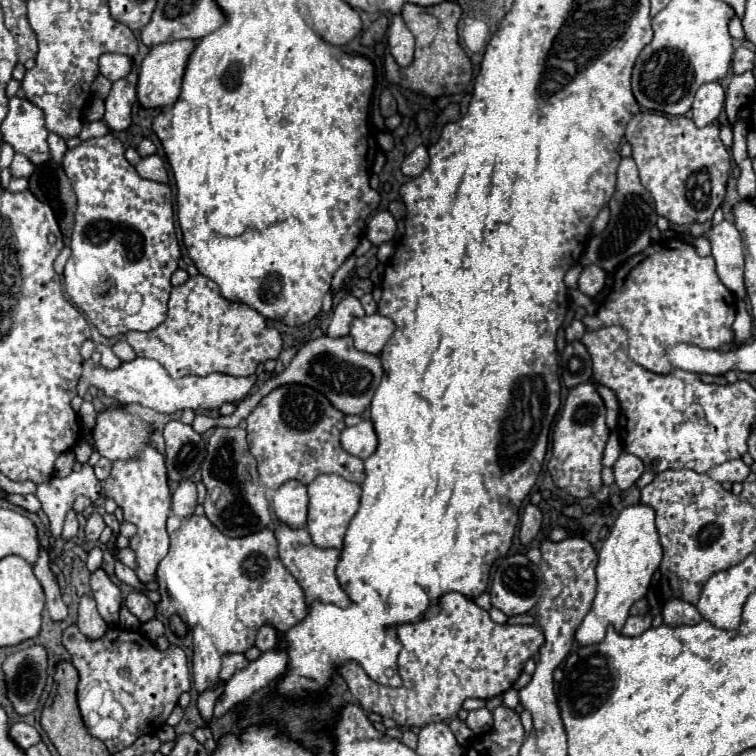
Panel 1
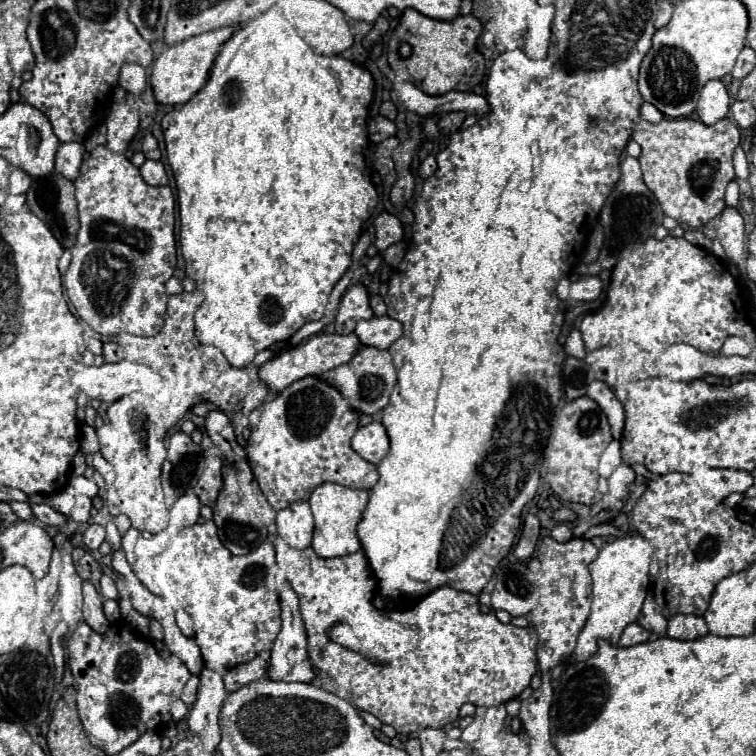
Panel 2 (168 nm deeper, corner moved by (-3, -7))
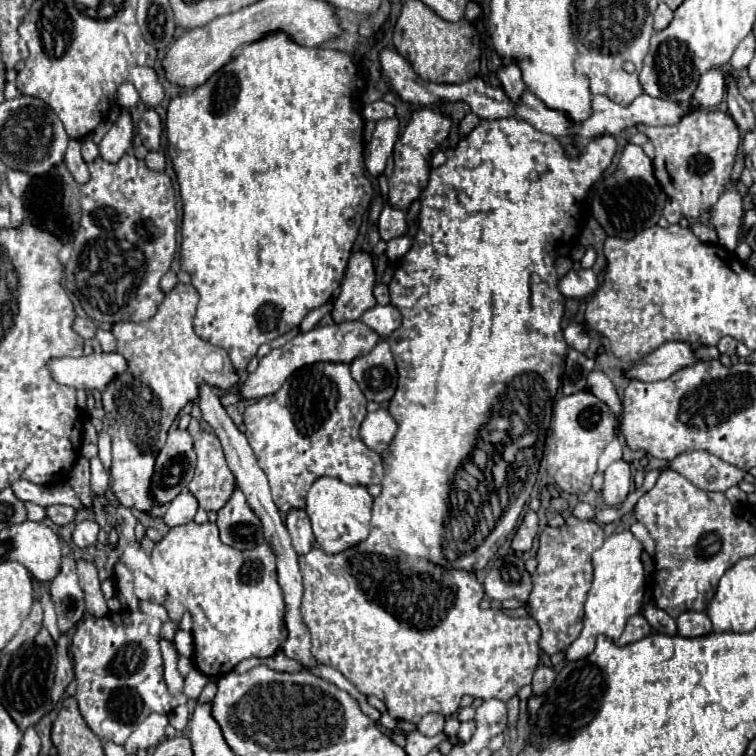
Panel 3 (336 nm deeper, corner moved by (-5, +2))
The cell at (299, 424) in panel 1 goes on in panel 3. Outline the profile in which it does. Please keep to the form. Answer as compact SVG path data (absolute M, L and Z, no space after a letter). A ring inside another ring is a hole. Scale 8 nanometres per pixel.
M317 362L295 372L277 394L263 396L245 408L245 436L259 468L267 474L273 502L281 514L291 508L303 510L305 494L321 476L339 478L351 486L381 484L385 476L381 456L359 438L359 428L367 414L365 406L367 398L351 378L349 364Z

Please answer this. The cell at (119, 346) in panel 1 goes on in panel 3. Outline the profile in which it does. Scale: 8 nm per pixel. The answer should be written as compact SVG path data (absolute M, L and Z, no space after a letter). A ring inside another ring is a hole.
M97 328L95 332L95 338L99 340L103 352L113 352L115 350L115 336L109 332L109 330L103 330L103 328Z

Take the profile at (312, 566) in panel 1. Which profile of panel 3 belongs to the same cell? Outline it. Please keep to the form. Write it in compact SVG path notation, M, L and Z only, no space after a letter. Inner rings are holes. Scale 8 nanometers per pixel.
M373 528L365 542L359 542L357 546L353 546L353 548L341 552L341 554L329 556L321 548L313 546L309 554L299 556L299 566L301 566L303 586L305 586L301 614L303 614L303 620L309 628L309 632L311 632L311 654L313 654L313 658L319 664L325 664L325 666L331 666L331 668L339 670L351 684L357 686L357 690L361 694L377 696L379 700L383 700L391 718L407 720L407 722L413 722L413 724L417 724L429 712L435 712L435 714L441 714L441 716L455 714L459 710L459 702L465 694L469 694L473 698L481 698L481 700L499 698L499 700L507 702L509 698L513 698L519 692L521 686L531 684L533 672L535 672L537 662L539 662L539 636L541 636L541 632L539 632L537 622L531 616L511 618L511 616L505 616L501 610L481 610L479 602L481 602L481 596L483 596L483 586L471 572L447 570L447 568L441 568L437 564L431 564L431 568L427 572L415 572L411 568L411 564L413 564L411 560L413 558L409 558L409 556L397 552L395 548L391 548L387 536L379 528Z

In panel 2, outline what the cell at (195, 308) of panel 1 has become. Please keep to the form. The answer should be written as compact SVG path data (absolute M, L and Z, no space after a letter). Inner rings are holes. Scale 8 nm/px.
M199 289L193 291L183 291L179 295L171 295L169 297L169 309L167 309L167 317L165 317L165 327L153 335L153 337L139 337L139 335L131 335L131 333L121 333L119 335L119 343L125 351L125 357L129 361L137 361L137 363L145 363L151 365L163 379L163 393L159 397L145 397L145 395L129 395L125 399L119 399L117 403L113 403L109 407L109 423L117 429L117 421L121 425L121 419L117 419L117 413L133 413L135 417L131 419L123 419L123 429L125 433L133 433L133 435L141 435L141 445L137 445L127 457L119 457L113 461L113 469L115 469L115 481L107 487L105 493L105 505L109 509L109 513L115 515L127 515L131 521L131 527L139 529L139 531L147 531L147 533L159 533L167 527L169 523L169 513L167 513L167 505L165 505L165 493L161 487L161 465L165 461L167 449L163 445L163 435L167 433L169 427L175 425L177 419L181 419L189 407L193 407L199 401L211 401L215 403L221 411L229 411L233 409L249 391L249 373L245 367L233 367L221 349L201 343L195 335L195 327L193 327L193 313L201 307L203 303L203 293Z

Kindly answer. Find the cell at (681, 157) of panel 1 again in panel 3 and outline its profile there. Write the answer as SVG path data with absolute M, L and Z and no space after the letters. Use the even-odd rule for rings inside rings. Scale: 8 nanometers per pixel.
M697 110L687 114L677 126L641 126L639 130L643 130L643 134L647 134L655 146L655 158L653 158L655 176L663 186L665 194L681 204L681 212L687 220L691 222L699 220L701 212L707 212L715 206L719 194L723 194L723 190L731 180L731 168L735 164L741 142L741 134L733 118L721 110Z

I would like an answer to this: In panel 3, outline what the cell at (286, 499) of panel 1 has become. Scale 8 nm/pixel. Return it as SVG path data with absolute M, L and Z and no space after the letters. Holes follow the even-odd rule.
M291 510L285 518L285 524L293 538L293 546L297 554L307 554L313 548L313 530L305 510Z

